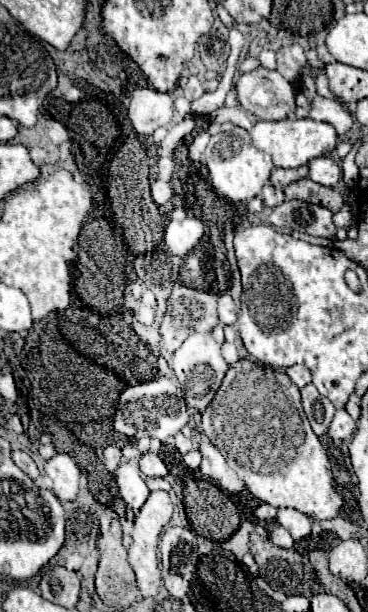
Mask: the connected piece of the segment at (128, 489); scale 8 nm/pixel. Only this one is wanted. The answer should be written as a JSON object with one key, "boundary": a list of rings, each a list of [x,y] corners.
{"boundary":[[[119,464],[119,468],[113,472],[113,478],[119,486],[123,502],[137,512],[149,496],[149,488],[145,486],[145,482],[141,478],[139,468],[135,468],[131,464]]]}

